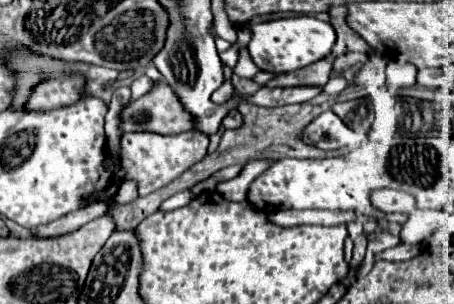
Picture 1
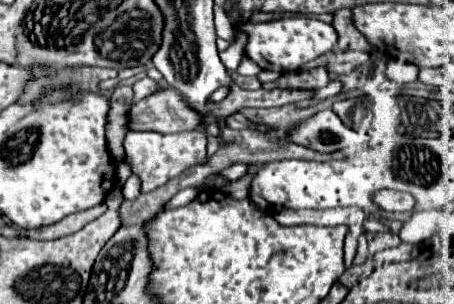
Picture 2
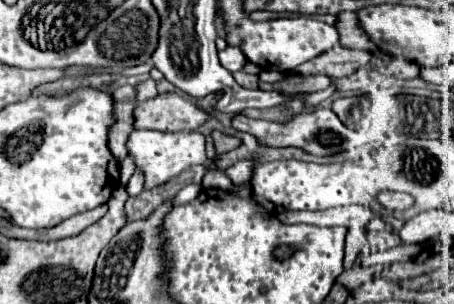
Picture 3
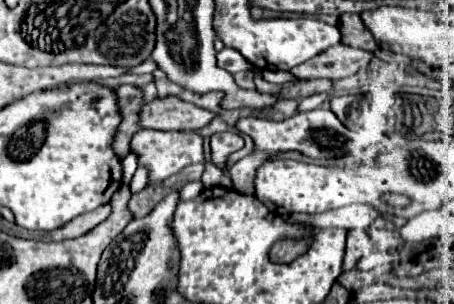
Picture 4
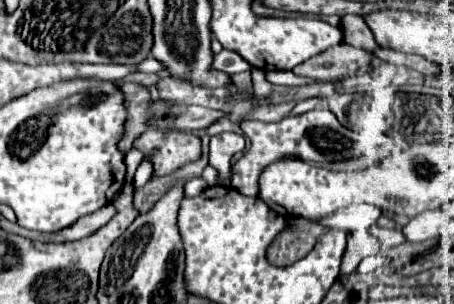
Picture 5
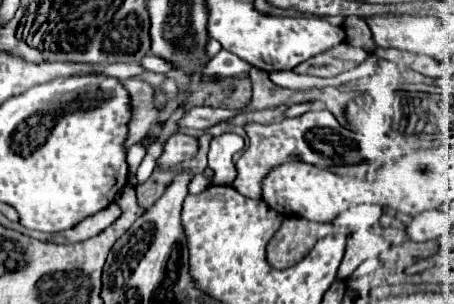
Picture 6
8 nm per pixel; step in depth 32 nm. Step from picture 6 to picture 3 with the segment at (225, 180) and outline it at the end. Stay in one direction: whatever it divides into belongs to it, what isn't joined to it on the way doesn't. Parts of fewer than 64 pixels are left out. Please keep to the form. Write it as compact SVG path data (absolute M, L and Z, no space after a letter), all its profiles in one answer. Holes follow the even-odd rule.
M212 130L211 136L216 145L216 154L222 154L222 152L233 150L241 144L238 138L233 136L233 139L229 139L229 136L226 136L226 134L221 133L218 130Z

